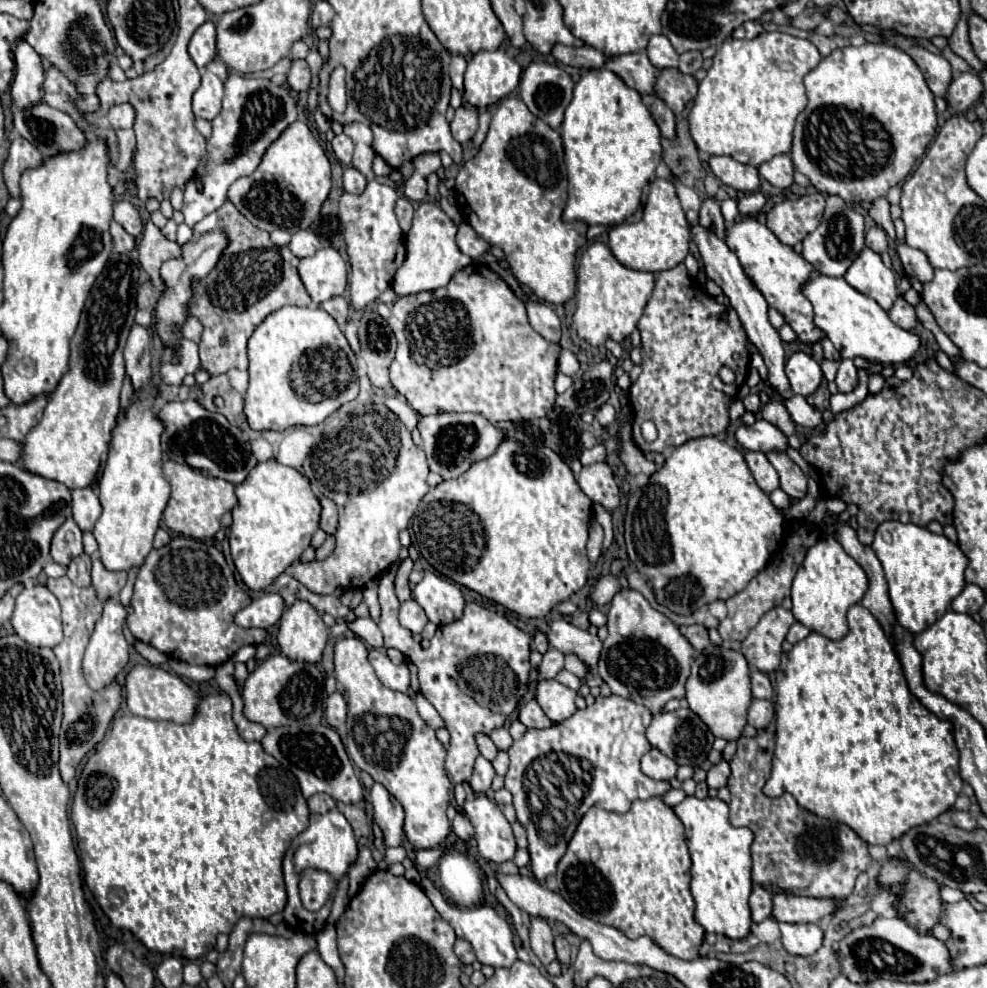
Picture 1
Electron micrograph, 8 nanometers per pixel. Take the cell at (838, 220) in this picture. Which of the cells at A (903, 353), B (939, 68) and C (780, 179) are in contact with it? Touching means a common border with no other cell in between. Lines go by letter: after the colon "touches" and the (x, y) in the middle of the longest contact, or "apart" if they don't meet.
A: touches (829, 276)
B: apart
C: apart

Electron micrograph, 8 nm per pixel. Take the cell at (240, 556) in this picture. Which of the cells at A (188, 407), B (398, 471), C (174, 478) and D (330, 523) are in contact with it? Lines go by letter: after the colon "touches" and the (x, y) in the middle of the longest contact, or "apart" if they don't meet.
A: touches (246, 475)
B: touches (311, 485)
C: touches (236, 498)
D: touches (320, 511)

